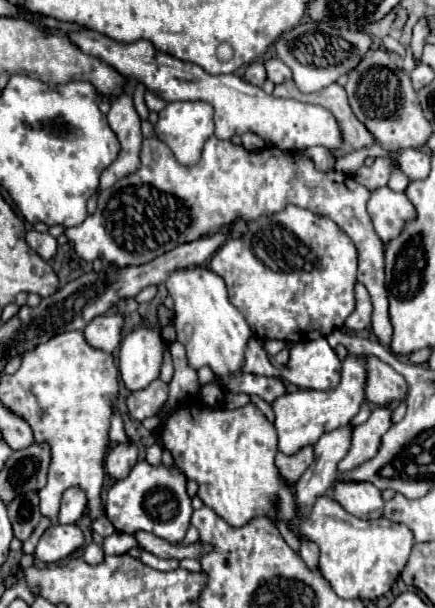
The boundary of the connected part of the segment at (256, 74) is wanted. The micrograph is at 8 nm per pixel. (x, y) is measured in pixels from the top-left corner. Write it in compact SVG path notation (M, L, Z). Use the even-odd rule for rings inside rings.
M253 62L247 66L245 70L245 80L255 84L255 86L263 86L265 82L265 68L263 68L263 62Z

